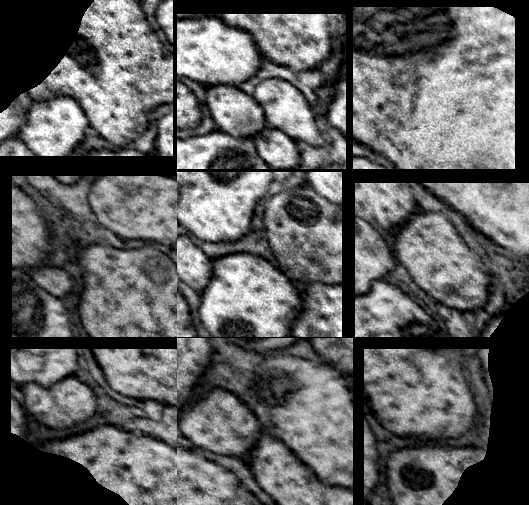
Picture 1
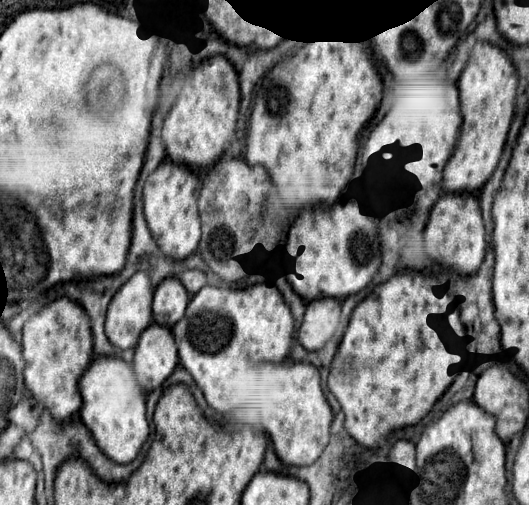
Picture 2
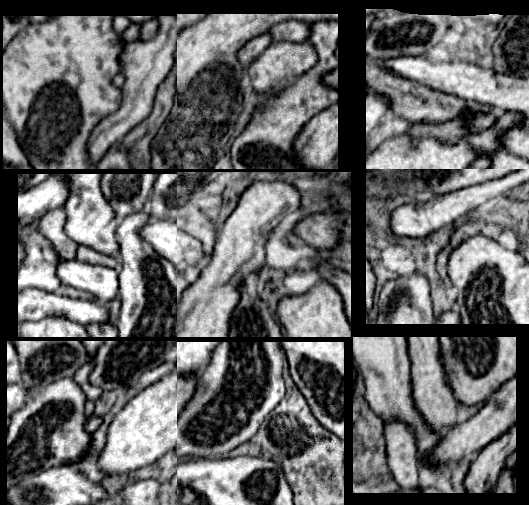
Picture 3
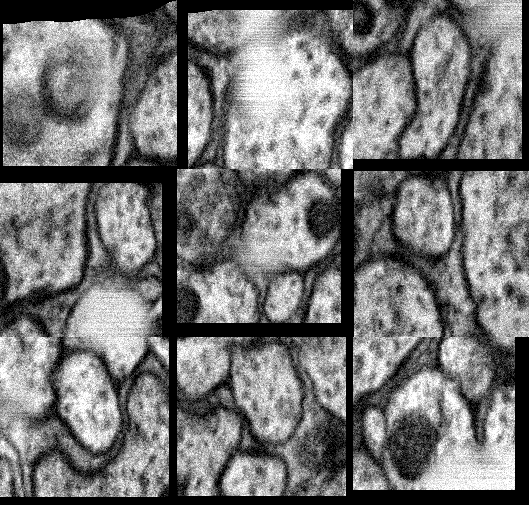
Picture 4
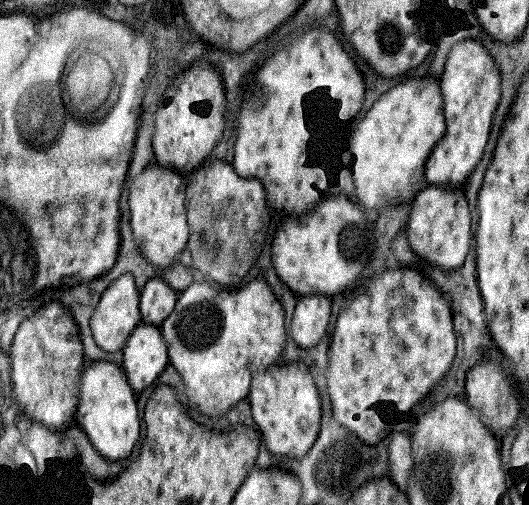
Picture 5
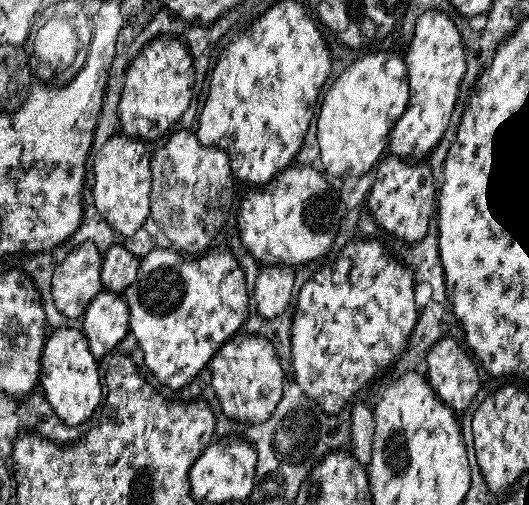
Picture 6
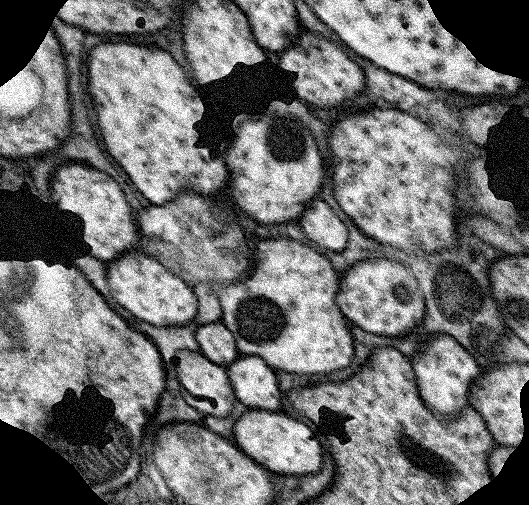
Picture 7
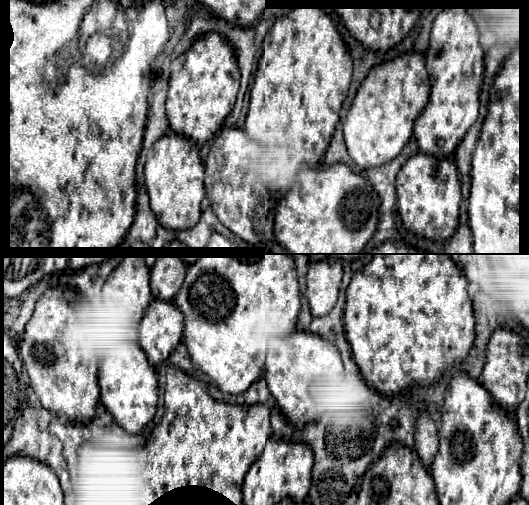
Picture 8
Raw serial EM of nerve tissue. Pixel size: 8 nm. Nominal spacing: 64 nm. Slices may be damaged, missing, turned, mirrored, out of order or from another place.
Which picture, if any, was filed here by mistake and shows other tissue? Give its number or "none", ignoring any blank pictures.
3

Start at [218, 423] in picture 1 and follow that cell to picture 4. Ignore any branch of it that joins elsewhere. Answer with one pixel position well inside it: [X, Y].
[423, 220]

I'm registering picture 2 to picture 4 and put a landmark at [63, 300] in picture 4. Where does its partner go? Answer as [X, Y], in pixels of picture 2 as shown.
[105, 286]

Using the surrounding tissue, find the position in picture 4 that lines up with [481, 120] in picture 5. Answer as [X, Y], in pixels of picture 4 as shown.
[452, 97]

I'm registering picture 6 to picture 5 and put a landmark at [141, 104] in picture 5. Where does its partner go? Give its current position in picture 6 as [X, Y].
[107, 70]

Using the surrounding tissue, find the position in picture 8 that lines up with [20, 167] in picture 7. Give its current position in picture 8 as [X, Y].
[191, 1]

